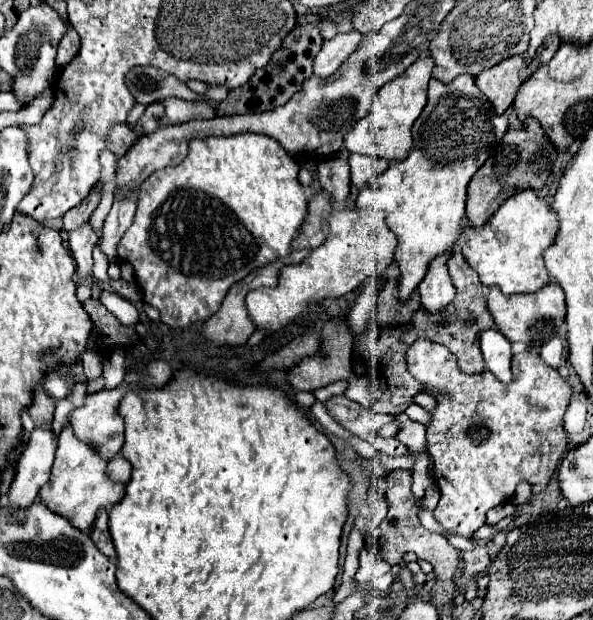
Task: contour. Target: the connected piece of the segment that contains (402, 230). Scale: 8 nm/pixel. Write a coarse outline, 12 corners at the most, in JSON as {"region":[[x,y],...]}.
{"region":[[469,74],[431,78],[403,162],[361,188],[399,240],[401,300],[457,242],[507,132]]}

